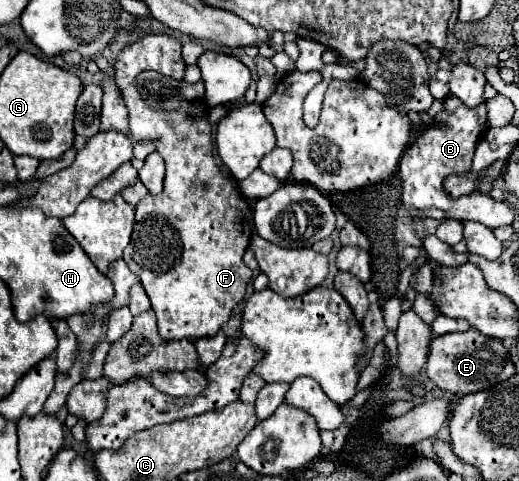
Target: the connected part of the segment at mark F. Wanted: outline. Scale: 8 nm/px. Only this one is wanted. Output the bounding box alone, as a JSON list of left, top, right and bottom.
[114,35,254,341]

